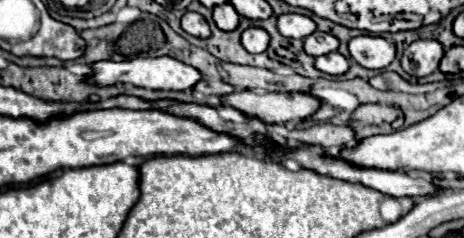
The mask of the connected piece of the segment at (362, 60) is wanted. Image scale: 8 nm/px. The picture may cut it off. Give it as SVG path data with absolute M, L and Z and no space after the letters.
M360 35L348 43L352 59L366 69L384 69L396 57L396 45L378 35Z

